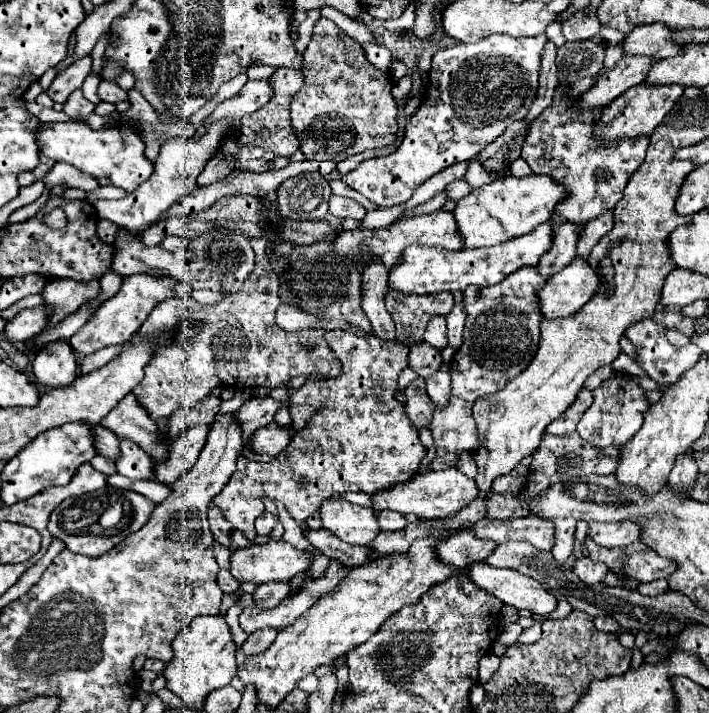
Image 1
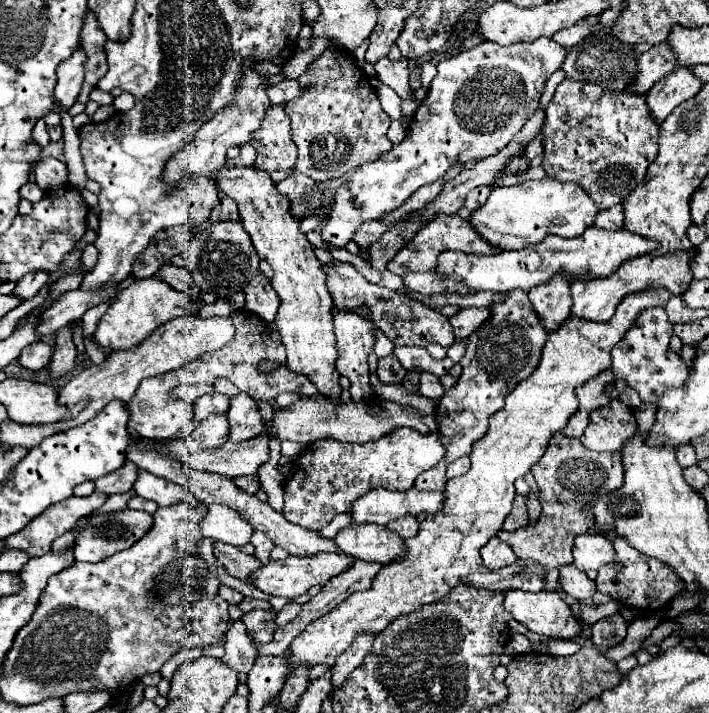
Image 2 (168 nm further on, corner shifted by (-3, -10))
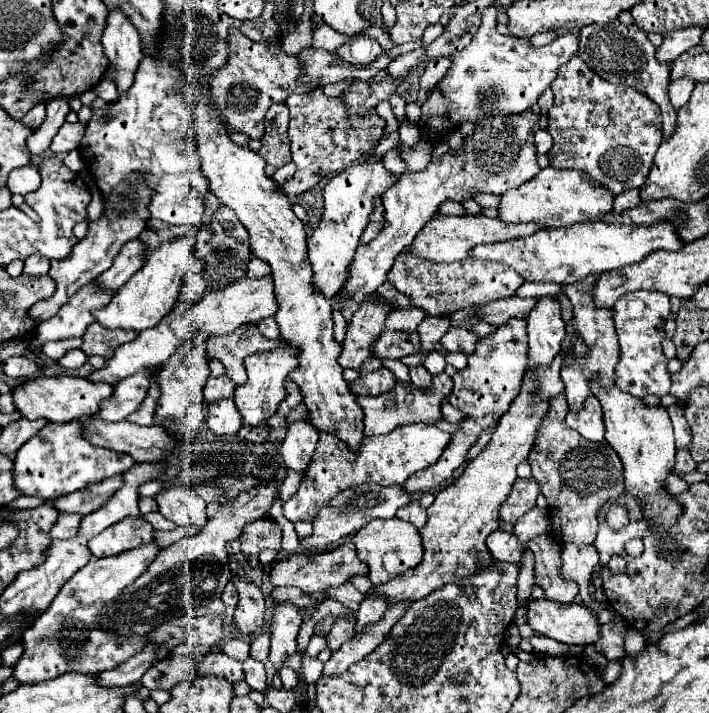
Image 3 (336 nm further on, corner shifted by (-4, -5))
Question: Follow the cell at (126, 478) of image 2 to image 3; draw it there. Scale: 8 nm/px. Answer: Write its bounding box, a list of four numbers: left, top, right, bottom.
[52,475,122,515]

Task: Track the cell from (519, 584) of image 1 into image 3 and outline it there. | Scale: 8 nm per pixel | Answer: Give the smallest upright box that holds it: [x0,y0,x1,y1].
[526,599,600,645]

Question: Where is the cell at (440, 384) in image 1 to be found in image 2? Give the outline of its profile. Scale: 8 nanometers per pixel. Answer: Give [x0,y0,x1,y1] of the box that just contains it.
[419,372,445,400]

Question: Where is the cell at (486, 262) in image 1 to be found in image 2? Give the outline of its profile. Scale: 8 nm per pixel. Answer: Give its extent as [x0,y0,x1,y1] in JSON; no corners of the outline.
[437,228,657,292]

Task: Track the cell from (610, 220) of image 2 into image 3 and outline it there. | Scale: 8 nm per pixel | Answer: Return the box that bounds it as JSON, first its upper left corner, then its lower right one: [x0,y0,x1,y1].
[614,189,642,213]

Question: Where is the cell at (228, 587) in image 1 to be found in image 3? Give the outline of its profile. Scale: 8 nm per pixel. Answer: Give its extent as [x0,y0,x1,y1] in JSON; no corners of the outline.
[222,581,238,607]

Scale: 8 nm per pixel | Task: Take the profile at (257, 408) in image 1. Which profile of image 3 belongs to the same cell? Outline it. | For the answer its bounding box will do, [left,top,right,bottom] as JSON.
[358,373,452,435]

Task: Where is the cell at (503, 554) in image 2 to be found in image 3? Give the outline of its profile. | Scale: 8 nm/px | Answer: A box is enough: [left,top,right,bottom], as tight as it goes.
[488,529,524,561]

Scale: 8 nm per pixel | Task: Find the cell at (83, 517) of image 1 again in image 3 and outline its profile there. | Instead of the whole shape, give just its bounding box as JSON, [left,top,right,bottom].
[88,517,152,559]

